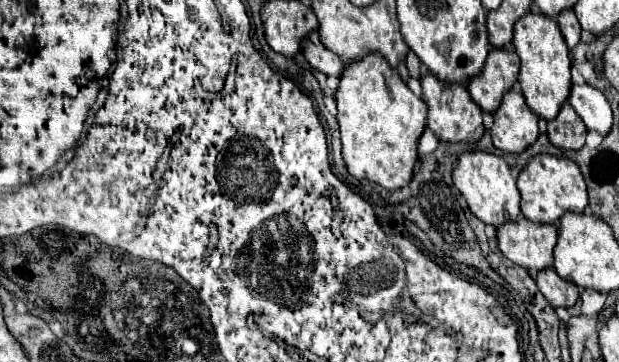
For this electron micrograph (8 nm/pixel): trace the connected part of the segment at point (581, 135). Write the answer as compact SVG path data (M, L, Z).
M568 102L560 108L560 114L552 122L548 122L548 140L556 148L580 150L584 146L586 132L588 130L584 122L578 118L576 110Z

